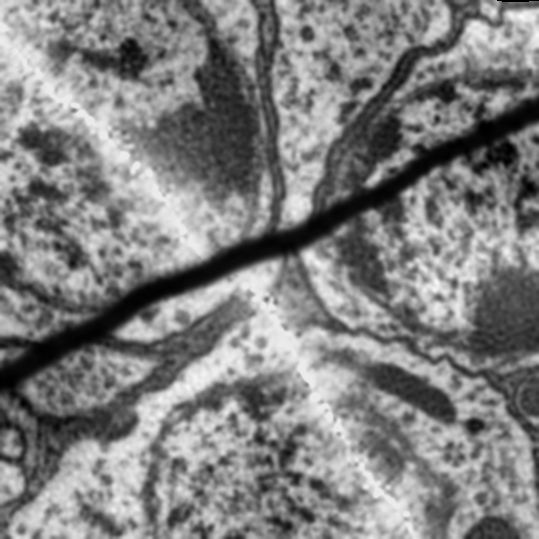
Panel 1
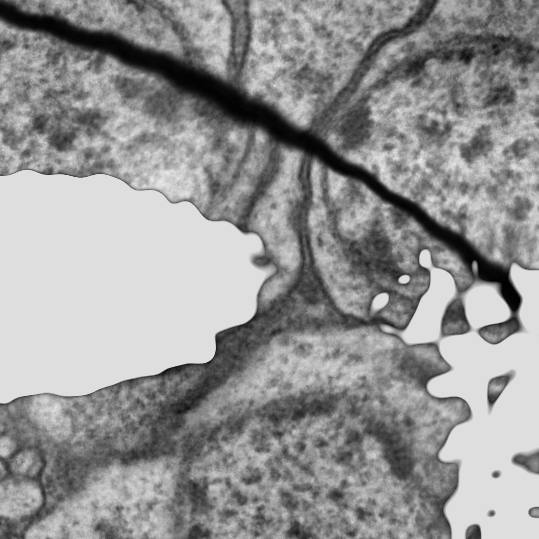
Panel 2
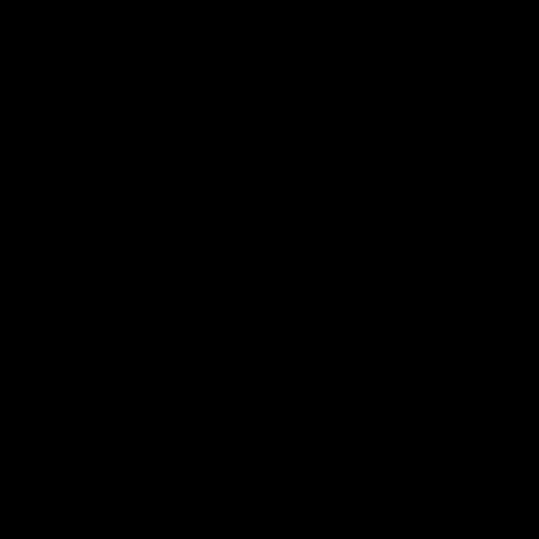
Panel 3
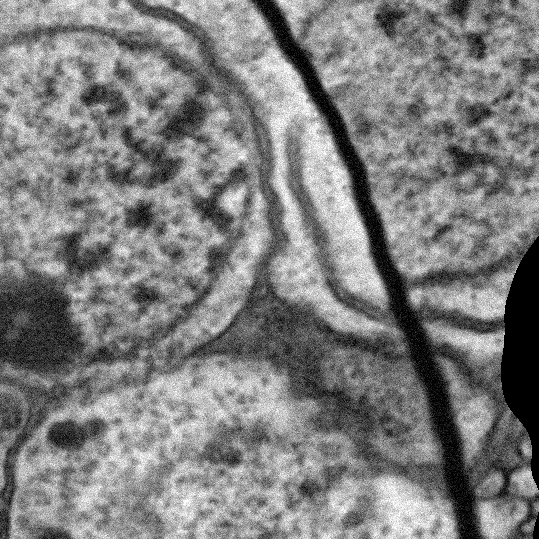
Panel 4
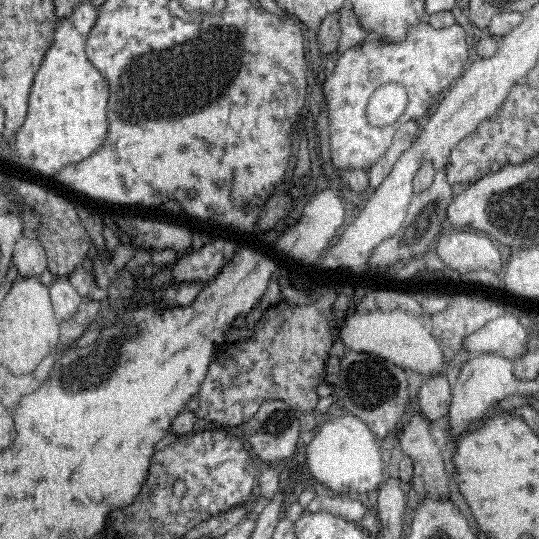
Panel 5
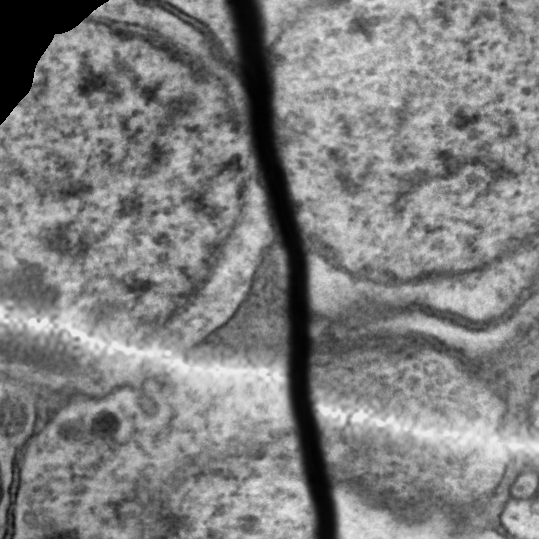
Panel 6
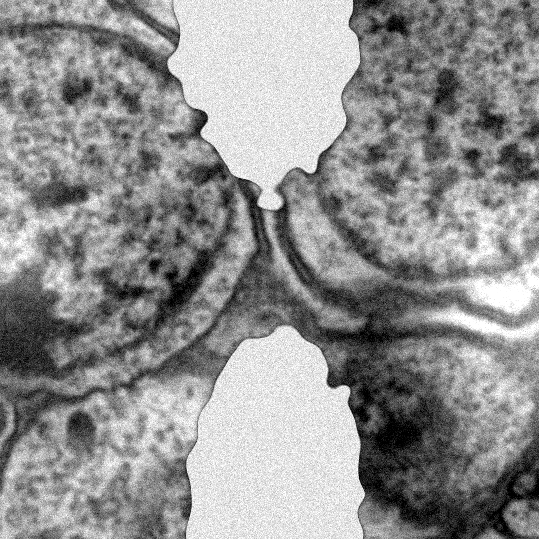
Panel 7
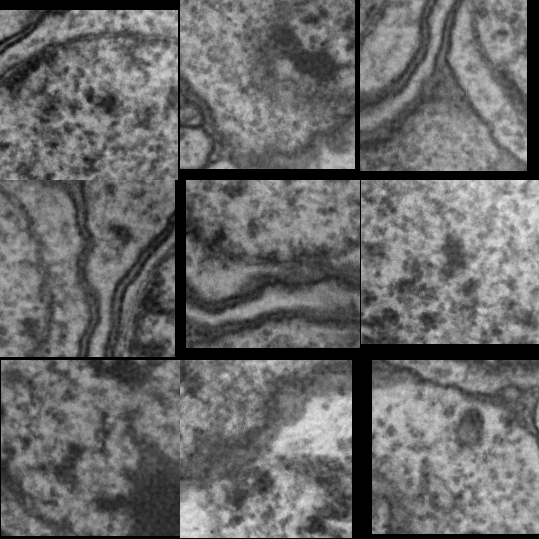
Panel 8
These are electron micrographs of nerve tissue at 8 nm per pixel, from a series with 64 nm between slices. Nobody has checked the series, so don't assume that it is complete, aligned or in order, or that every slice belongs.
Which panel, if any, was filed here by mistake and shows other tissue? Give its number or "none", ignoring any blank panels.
5

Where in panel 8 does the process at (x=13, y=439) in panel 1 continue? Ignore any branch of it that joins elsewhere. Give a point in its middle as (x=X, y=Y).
(x=185, y=116)

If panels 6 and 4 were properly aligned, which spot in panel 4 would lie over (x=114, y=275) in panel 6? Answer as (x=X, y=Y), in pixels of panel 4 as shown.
(x=121, y=285)

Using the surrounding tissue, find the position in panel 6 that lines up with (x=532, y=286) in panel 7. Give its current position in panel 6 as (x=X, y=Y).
(x=498, y=288)

